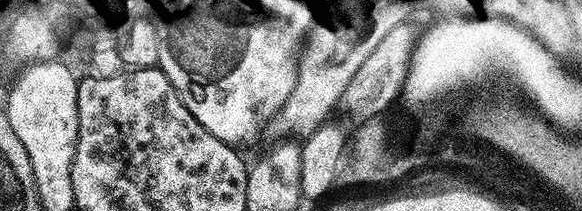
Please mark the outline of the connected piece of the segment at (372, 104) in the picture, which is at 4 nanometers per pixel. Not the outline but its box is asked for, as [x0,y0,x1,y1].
[338,21,417,121]

